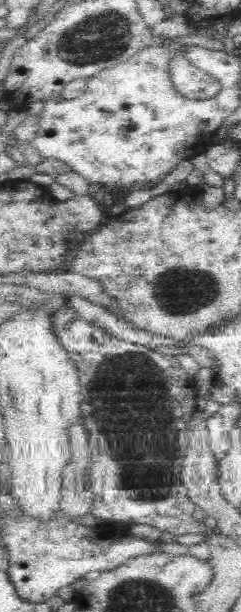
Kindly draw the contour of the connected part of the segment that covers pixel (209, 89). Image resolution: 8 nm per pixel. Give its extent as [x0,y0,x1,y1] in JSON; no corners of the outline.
[161,38,220,100]

